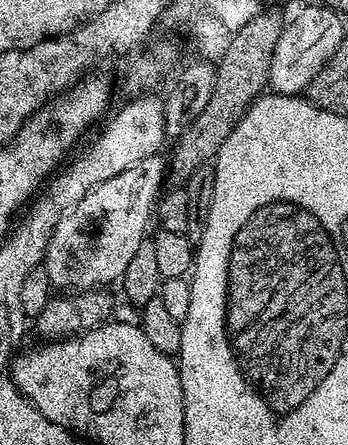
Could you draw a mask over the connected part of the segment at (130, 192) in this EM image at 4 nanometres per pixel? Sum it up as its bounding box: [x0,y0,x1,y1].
[42,154,166,290]

